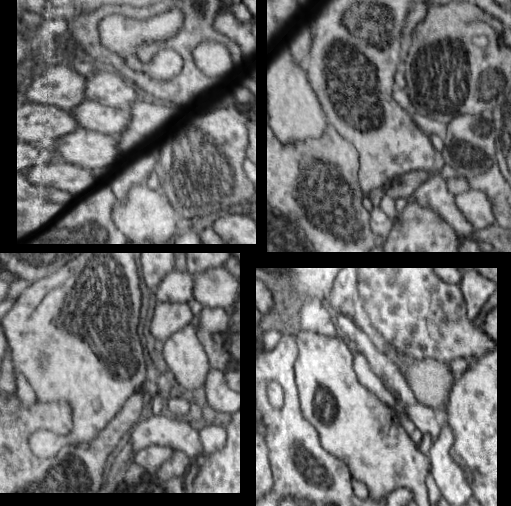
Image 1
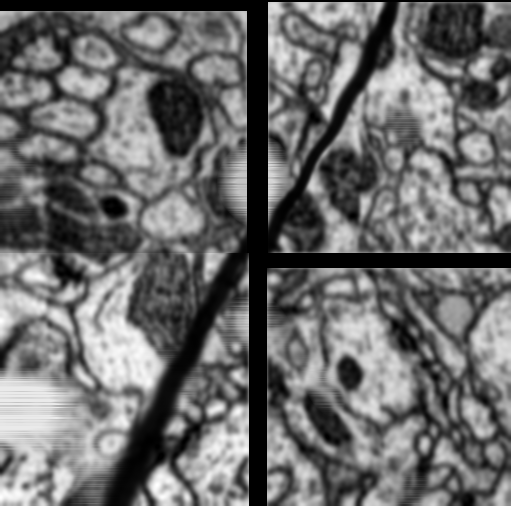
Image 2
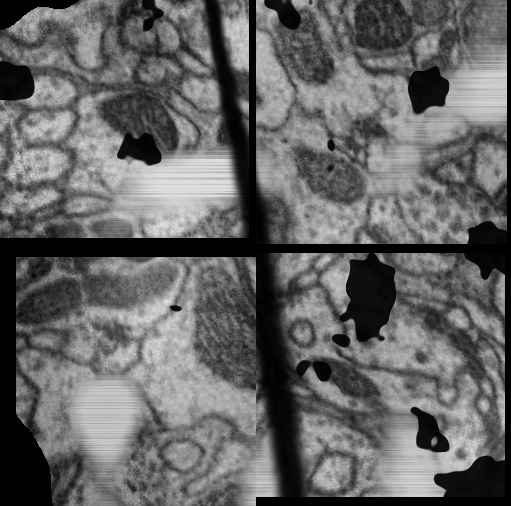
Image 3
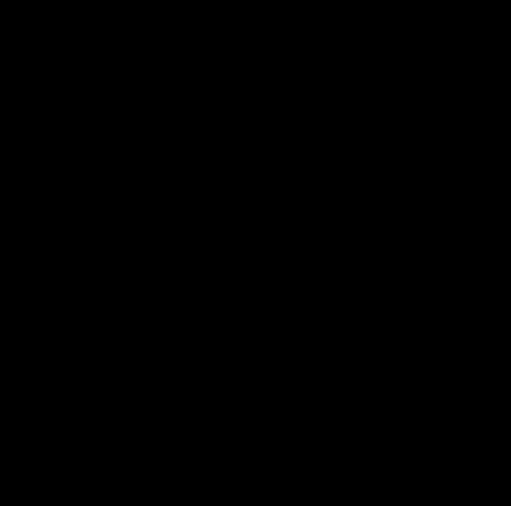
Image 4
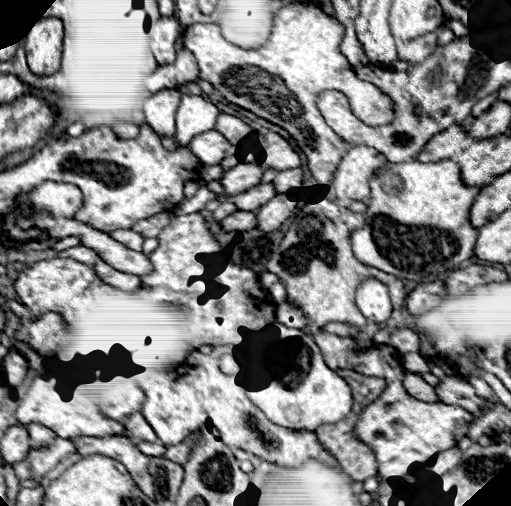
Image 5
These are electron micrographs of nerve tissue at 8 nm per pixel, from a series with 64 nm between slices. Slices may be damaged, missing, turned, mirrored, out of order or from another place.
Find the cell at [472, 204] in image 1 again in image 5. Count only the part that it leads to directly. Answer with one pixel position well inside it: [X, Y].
[120, 397]

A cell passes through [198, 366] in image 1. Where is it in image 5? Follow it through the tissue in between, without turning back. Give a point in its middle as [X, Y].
[211, 149]

